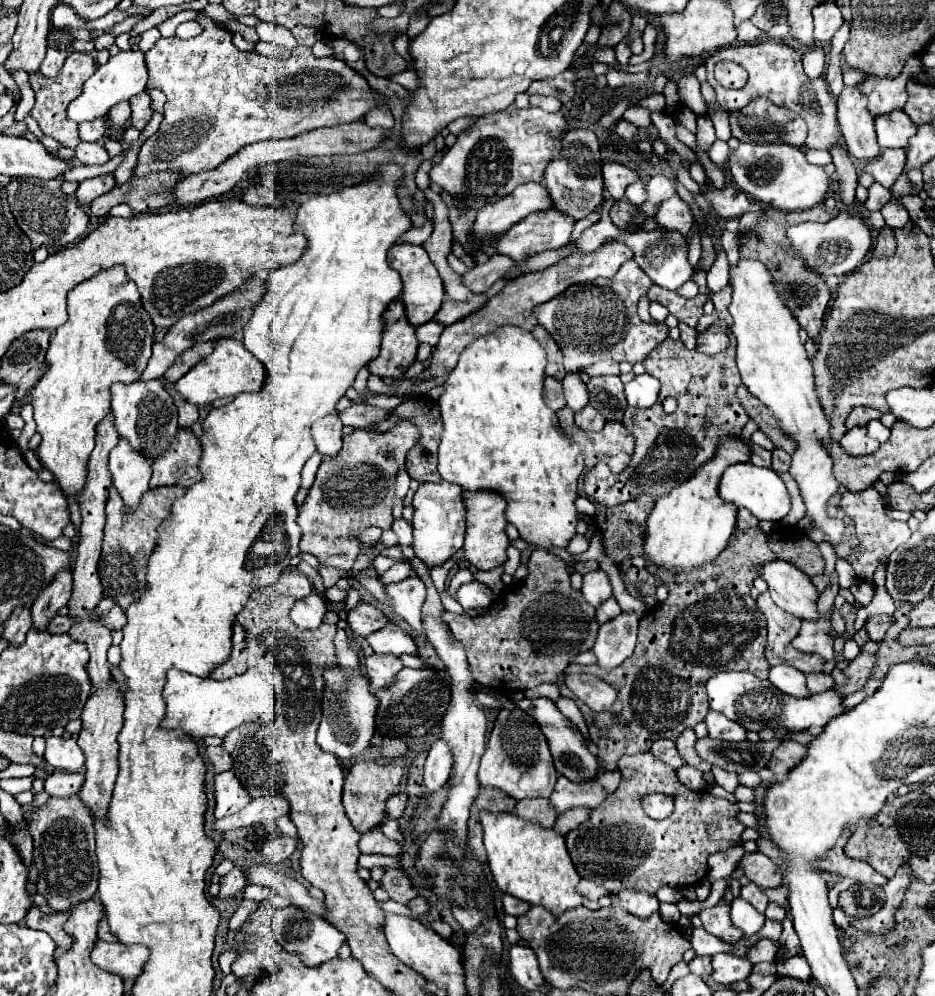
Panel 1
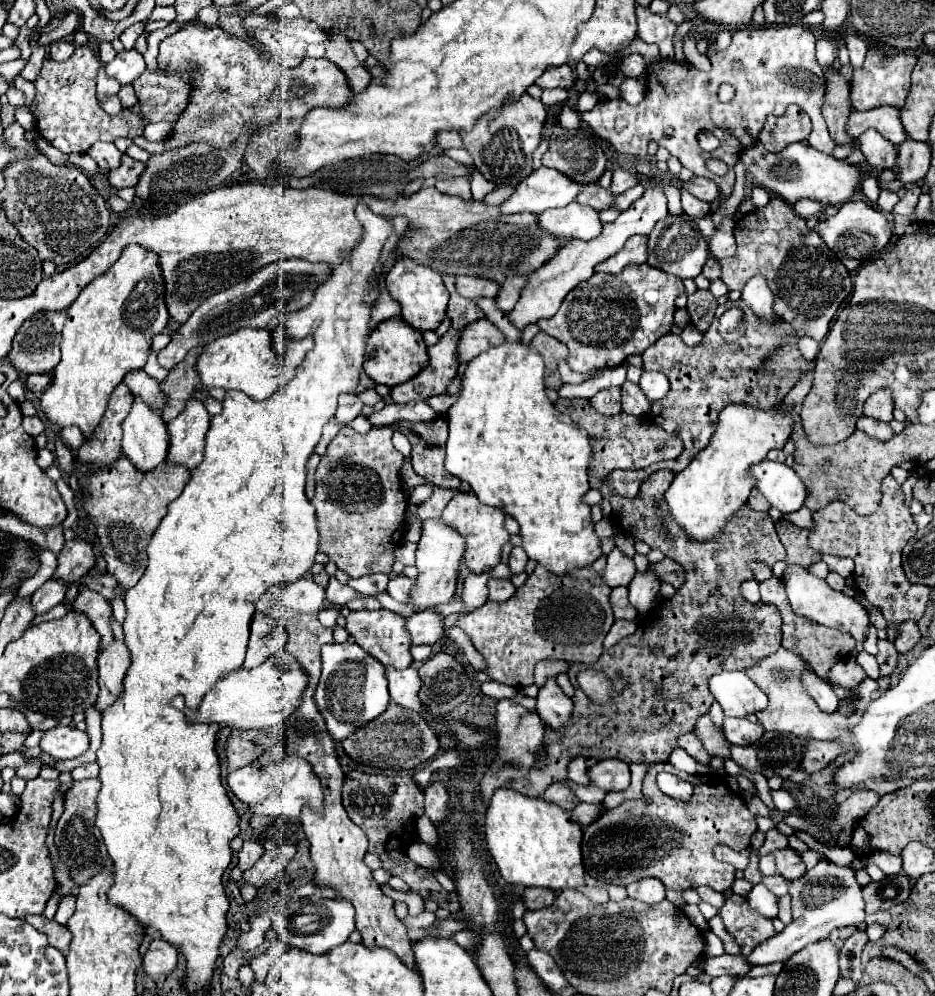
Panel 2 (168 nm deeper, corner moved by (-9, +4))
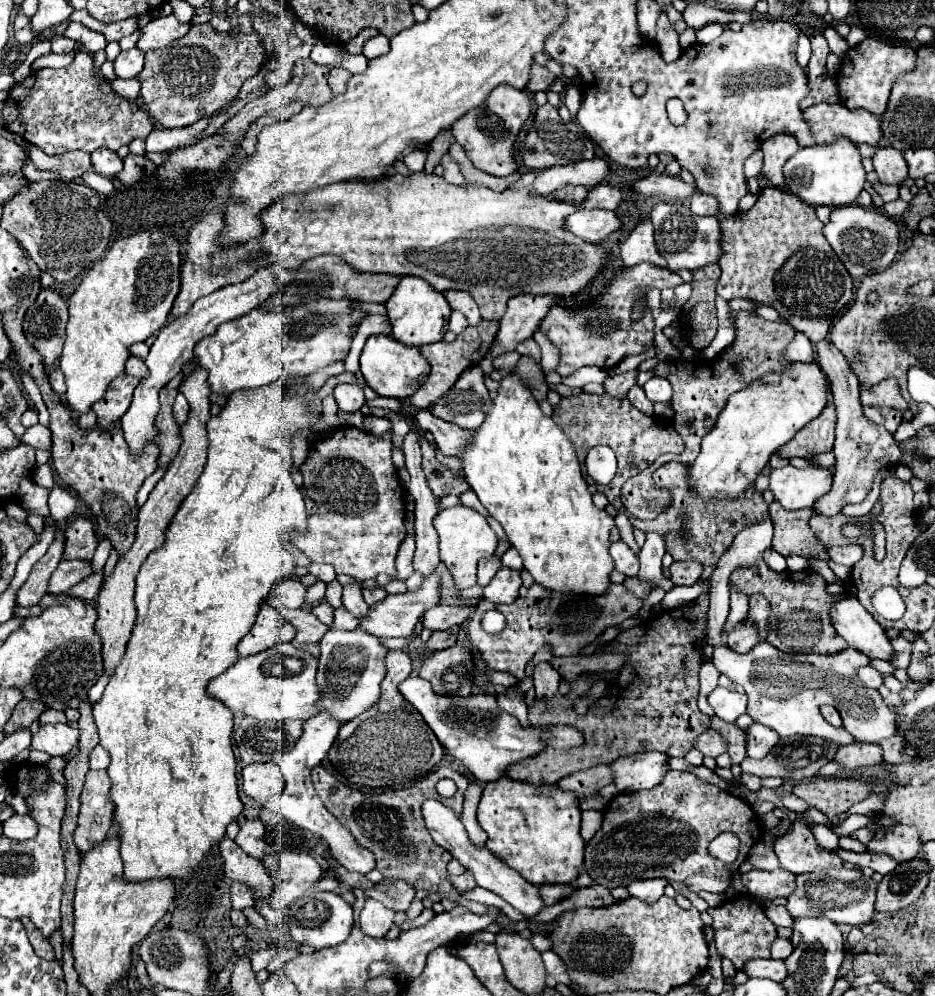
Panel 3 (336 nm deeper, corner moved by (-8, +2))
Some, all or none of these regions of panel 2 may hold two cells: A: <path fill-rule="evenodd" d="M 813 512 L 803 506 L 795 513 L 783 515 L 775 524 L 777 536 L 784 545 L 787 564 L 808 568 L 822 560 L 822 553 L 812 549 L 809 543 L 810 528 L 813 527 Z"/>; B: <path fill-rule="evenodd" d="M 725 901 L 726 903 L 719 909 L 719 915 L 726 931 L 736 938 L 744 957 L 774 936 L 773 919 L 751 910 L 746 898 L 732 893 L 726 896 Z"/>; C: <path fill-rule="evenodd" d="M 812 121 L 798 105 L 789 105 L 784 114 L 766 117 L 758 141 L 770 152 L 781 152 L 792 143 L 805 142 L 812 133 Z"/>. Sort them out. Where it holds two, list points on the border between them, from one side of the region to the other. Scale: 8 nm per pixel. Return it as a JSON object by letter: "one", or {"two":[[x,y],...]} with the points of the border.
{"A":{"two":[[782,517],[790,520],[795,525],[809,528]]},"B":"one","C":"one"}

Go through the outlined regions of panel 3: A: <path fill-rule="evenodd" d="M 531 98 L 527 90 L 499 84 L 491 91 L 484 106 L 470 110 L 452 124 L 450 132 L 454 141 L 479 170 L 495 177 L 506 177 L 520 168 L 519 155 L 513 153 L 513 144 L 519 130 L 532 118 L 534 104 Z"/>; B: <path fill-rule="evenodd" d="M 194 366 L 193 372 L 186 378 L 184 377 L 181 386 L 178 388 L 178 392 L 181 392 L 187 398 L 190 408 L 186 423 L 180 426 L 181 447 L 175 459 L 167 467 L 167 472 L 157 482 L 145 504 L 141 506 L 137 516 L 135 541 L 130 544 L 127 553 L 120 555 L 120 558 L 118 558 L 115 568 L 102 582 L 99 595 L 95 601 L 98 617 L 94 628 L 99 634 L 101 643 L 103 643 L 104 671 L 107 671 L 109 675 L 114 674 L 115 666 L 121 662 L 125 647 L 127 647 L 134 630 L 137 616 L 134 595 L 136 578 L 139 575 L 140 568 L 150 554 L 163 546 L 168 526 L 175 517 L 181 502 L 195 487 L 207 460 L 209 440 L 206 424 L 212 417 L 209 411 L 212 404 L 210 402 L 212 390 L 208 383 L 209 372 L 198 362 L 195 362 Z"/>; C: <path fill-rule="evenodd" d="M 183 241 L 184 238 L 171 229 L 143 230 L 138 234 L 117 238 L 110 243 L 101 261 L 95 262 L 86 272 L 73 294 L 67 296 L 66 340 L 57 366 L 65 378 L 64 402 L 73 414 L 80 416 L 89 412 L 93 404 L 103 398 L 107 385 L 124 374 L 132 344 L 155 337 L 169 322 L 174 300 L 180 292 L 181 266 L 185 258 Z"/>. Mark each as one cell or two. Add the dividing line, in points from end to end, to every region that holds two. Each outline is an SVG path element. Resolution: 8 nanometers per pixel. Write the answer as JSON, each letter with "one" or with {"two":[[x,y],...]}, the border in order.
{"A":"one","B":"one","C":"one"}

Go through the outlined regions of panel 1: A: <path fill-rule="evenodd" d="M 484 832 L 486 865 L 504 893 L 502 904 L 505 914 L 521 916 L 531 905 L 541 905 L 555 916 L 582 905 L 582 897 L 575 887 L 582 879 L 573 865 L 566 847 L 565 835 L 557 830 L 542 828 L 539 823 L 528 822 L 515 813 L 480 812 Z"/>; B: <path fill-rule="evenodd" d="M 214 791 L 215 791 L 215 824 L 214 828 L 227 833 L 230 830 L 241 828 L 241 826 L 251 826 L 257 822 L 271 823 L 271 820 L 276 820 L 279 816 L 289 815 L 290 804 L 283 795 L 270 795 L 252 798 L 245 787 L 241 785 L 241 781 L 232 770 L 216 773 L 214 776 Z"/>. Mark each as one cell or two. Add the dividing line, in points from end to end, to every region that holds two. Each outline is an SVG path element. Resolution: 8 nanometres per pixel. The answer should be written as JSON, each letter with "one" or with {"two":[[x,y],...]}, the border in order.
{"A":{"two":[[504,893],[514,895],[530,905]]},"B":{"two":[[252,799],[234,813],[216,819]]}}

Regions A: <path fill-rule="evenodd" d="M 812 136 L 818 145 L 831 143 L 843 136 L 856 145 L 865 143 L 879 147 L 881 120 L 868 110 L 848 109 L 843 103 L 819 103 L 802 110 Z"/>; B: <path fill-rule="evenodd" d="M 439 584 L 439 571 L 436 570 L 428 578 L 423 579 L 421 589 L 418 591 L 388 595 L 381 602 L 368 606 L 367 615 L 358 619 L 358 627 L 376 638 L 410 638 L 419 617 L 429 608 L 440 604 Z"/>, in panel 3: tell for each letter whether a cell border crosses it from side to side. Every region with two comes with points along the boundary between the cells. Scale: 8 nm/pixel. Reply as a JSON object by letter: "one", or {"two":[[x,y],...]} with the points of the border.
{"A":"one","B":"one"}

